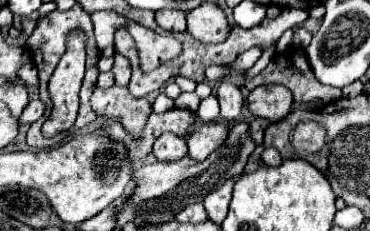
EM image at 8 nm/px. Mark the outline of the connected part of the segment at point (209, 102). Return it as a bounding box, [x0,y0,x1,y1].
[197,95,220,122]

